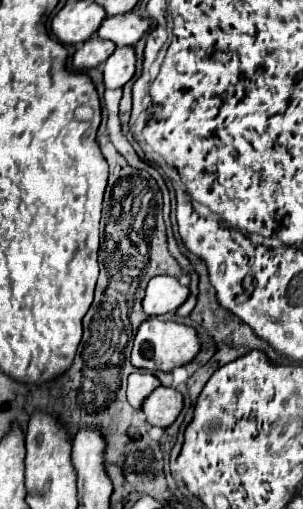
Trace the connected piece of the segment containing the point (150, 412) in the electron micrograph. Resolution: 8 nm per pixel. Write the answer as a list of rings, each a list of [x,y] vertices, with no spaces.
[[[172,387],[154,389],[142,403],[142,413],[150,425],[168,427],[182,411],[182,395]]]

